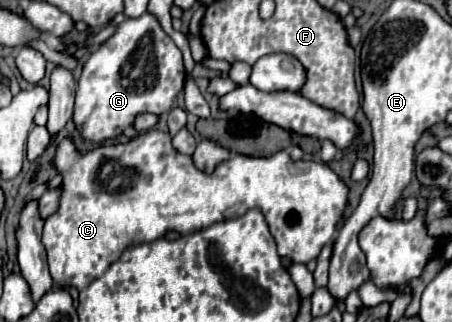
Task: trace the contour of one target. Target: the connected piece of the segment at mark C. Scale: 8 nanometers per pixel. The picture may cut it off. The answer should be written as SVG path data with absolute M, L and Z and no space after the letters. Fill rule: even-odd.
M150 129L150 131L146 131L146 133L140 133L136 139L128 141L128 143L100 145L100 147L96 147L96 149L90 149L90 151L84 153L84 155L78 153L78 149L76 149L76 145L74 145L72 139L62 139L62 141L58 143L58 147L56 147L54 165L56 165L56 167L62 171L62 175L64 175L64 181L62 181L64 193L62 193L60 209L58 209L54 215L50 215L50 217L46 219L44 233L42 233L42 243L44 243L46 253L48 253L48 265L50 265L50 275L52 275L52 279L54 279L54 285L56 285L56 287L64 287L64 289L68 289L68 287L84 289L86 285L90 285L90 281L94 281L96 277L100 277L100 275L106 271L106 267L110 267L110 263L118 261L120 255L122 255L128 247L138 245L138 243L146 243L146 241L154 241L154 239L162 237L168 229L174 229L174 231L178 231L178 233L192 233L192 231L206 229L206 227L210 227L212 223L218 223L220 219L232 219L234 215L236 215L236 217L238 217L238 215L244 215L248 209L256 209L256 207L262 209L262 213L264 213L264 217L266 217L266 221L268 221L268 227L270 227L272 237L276 239L280 257L284 257L284 259L288 257L292 263L294 263L294 261L296 261L296 263L308 263L308 261L312 261L312 259L316 259L316 257L320 255L320 251L322 251L324 245L328 245L328 243L334 241L334 237L336 237L336 225L344 219L344 213L346 213L346 209L348 209L348 195L350 195L348 185L346 185L328 165L316 163L316 161L302 161L302 159L300 159L300 161L294 161L286 151L278 151L278 153L274 153L274 155L270 155L270 157L234 155L234 157L230 157L228 161L224 161L212 175L206 175L206 173L202 173L202 171L198 171L198 169L194 167L190 155L182 155L182 153L178 153L178 151L172 147L168 133L158 131L158 129ZM104 163L114 165L114 171L112 171L112 175L108 177L106 183L102 181L102 165L104 165Z

